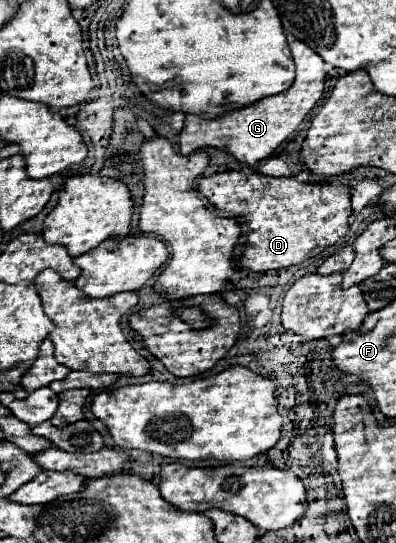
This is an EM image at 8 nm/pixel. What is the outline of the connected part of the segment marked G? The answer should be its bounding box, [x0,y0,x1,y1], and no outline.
[180,37,326,165]

